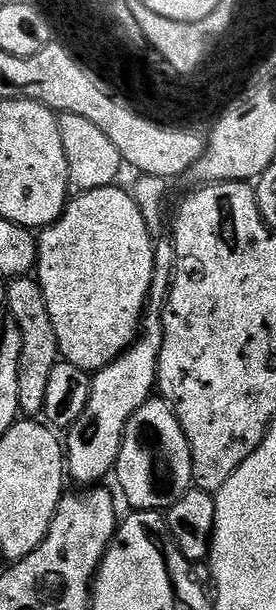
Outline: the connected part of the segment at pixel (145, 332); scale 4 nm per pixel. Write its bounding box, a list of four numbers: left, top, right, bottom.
[63,241,177,488]

